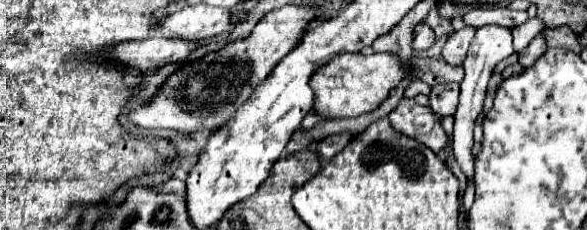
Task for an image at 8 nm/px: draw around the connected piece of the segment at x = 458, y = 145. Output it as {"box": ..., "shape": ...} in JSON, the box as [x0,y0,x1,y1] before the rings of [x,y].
{"box":[453,25,515,179],"shape":[[[491,25],[491,27],[479,27],[477,33],[475,33],[475,39],[469,47],[469,53],[467,53],[467,59],[463,63],[463,69],[465,69],[465,79],[461,81],[461,97],[459,97],[459,107],[457,107],[457,113],[453,115],[455,117],[455,131],[453,131],[453,155],[459,163],[459,167],[463,169],[463,173],[467,175],[467,179],[473,179],[475,175],[475,155],[473,155],[473,127],[475,127],[475,121],[479,117],[479,113],[483,111],[483,101],[485,101],[485,93],[487,93],[487,83],[491,79],[491,71],[493,67],[511,57],[515,53],[513,49],[513,43],[511,43],[511,29],[507,27],[499,27],[499,25]]]}

